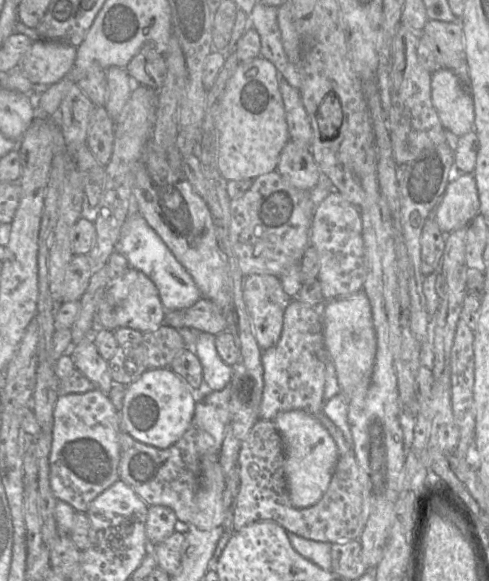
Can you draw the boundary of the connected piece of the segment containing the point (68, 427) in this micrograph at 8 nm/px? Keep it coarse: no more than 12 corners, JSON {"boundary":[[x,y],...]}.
{"boundary":[[98,389],[59,396],[50,486],[86,513],[118,481],[121,413]]}

